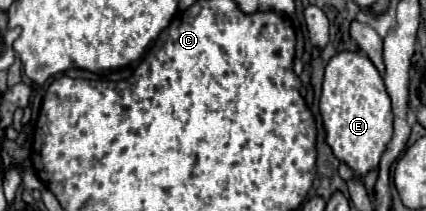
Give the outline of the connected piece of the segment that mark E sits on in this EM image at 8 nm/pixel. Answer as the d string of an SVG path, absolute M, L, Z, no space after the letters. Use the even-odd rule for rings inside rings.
M345 51L327 63L319 109L325 127L325 141L333 155L347 163L357 177L365 177L369 171L377 169L385 145L391 139L393 113L383 79L365 53Z

